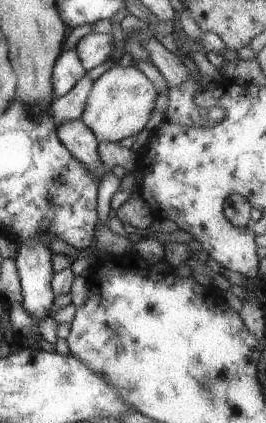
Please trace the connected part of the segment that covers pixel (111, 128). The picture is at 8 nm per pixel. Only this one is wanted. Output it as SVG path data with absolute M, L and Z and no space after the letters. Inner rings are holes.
M115 65L94 80L81 122L93 132L97 142L119 143L145 129L157 100L158 94L155 86L141 70L133 65L127 68Z

